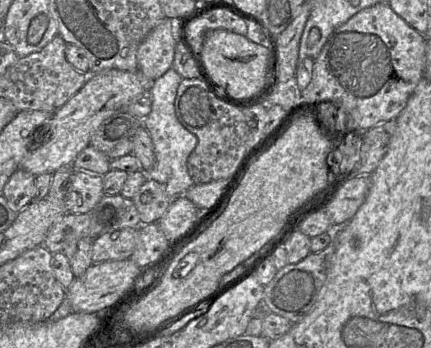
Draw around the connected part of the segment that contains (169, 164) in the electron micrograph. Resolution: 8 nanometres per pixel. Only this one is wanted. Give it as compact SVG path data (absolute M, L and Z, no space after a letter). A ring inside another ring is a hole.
M171 67L161 77L150 82L148 95L152 101L151 112L143 119L143 126L149 133L155 152L155 163L149 171L143 171L147 180L164 185L168 195L175 199L195 185L187 169L189 155L195 149L198 140L179 122L175 112L175 98L182 77Z

